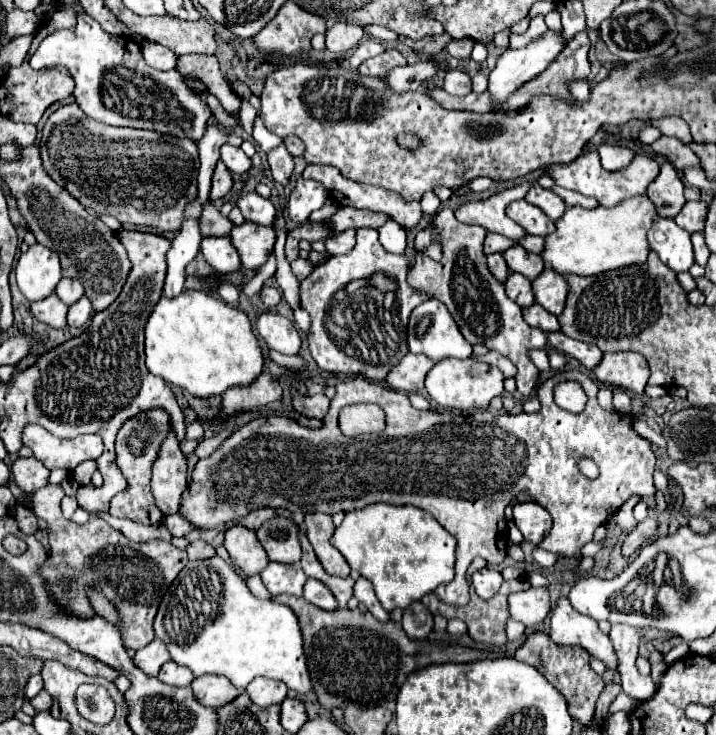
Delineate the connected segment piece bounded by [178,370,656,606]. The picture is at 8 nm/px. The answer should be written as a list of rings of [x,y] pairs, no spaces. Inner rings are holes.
[[[566,370],[562,374],[556,374],[552,378],[548,378],[544,384],[538,386],[538,398],[542,402],[542,410],[536,412],[536,414],[506,414],[506,412],[500,412],[500,414],[492,414],[492,412],[474,412],[474,414],[452,414],[452,412],[436,412],[436,410],[416,410],[410,400],[408,400],[408,394],[404,392],[396,392],[396,390],[390,390],[390,388],[384,388],[382,384],[378,382],[368,382],[364,380],[362,376],[350,380],[350,382],[340,382],[336,384],[336,396],[332,400],[332,406],[328,410],[328,414],[324,416],[324,428],[322,430],[310,430],[310,428],[304,428],[300,426],[296,420],[292,418],[286,418],[286,416],[268,416],[264,420],[254,420],[254,422],[248,422],[246,426],[242,426],[238,432],[234,432],[230,438],[226,438],[220,448],[208,456],[208,458],[202,458],[196,462],[194,466],[194,472],[192,472],[192,484],[188,484],[186,492],[182,494],[182,504],[180,504],[180,510],[178,514],[188,520],[194,528],[198,530],[212,530],[212,528],[218,528],[218,526],[232,526],[236,524],[236,518],[242,518],[242,516],[248,516],[252,510],[256,510],[256,506],[270,506],[270,508],[288,508],[290,512],[298,512],[298,514],[312,514],[312,512],[324,512],[324,514],[334,514],[334,512],[350,512],[350,510],[356,510],[356,508],[364,508],[368,504],[376,504],[376,502],[386,502],[386,504],[412,504],[416,508],[422,508],[426,512],[430,512],[458,542],[458,548],[456,548],[456,574],[454,574],[454,580],[448,582],[446,586],[440,586],[436,590],[436,596],[440,602],[444,604],[450,604],[450,606],[464,606],[468,604],[470,596],[468,596],[468,582],[464,578],[470,562],[476,558],[476,556],[482,556],[488,560],[488,564],[500,564],[504,558],[506,558],[506,518],[504,518],[504,508],[510,504],[512,498],[516,498],[516,494],[520,492],[528,492],[532,494],[532,498],[544,506],[550,514],[552,514],[552,530],[550,534],[540,542],[540,548],[548,550],[548,552],[554,552],[558,554],[560,558],[580,558],[580,550],[584,544],[592,542],[594,538],[594,532],[598,526],[606,524],[606,520],[632,496],[632,494],[640,494],[642,498],[654,498],[656,496],[656,488],[654,488],[654,480],[652,480],[652,474],[654,474],[654,464],[656,464],[656,458],[654,458],[654,452],[652,452],[652,444],[648,440],[644,440],[642,436],[638,436],[632,428],[632,420],[636,414],[642,412],[642,406],[644,402],[640,398],[632,398],[632,408],[634,408],[634,414],[620,414],[620,412],[606,412],[598,406],[598,400],[596,400],[596,394],[598,394],[598,386],[594,380],[590,380],[586,374],[582,374],[580,370]],[[564,380],[574,380],[578,382],[586,396],[588,396],[588,402],[586,402],[586,408],[580,412],[580,414],[572,414],[568,410],[562,410],[556,402],[554,402],[554,386],[564,382]],[[356,402],[376,402],[382,406],[382,410],[386,412],[386,430],[378,436],[356,436],[356,438],[348,438],[340,432],[338,428],[338,412],[340,408],[348,406],[348,404],[356,404]],[[582,458],[592,458],[594,464],[598,464],[600,468],[600,476],[596,480],[590,480],[586,478],[580,468],[578,468],[578,462]]]

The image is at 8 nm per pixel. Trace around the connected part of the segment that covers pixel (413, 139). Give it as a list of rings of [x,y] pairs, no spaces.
[[[400,133],[396,136],[397,142],[402,148],[408,148],[409,150],[415,150],[420,147],[420,139],[413,134]]]

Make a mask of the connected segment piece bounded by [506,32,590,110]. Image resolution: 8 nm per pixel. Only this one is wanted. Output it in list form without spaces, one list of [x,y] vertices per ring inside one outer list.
[[[580,32],[580,36],[574,36],[564,52],[556,56],[556,60],[548,66],[546,72],[542,72],[538,78],[530,80],[514,98],[510,98],[510,106],[506,110],[520,108],[532,100],[532,96],[540,94],[552,94],[552,96],[562,96],[562,98],[572,98],[568,90],[570,80],[580,80],[590,76],[590,64],[588,64],[588,50],[590,50],[590,40],[586,32]]]

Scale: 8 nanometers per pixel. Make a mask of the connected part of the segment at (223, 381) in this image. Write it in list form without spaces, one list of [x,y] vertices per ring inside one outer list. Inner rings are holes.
[[[184,290],[178,298],[162,296],[146,322],[146,366],[168,384],[180,386],[198,398],[220,396],[234,386],[250,386],[264,372],[264,352],[252,332],[250,318],[204,290]]]

